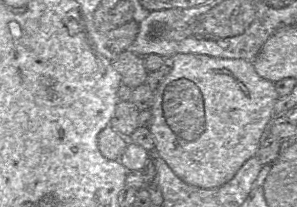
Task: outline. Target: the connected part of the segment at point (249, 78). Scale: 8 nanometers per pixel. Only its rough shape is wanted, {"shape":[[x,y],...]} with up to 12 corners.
{"shape":[[176,54],[152,155],[189,185],[256,156],[279,98],[253,61]]}

